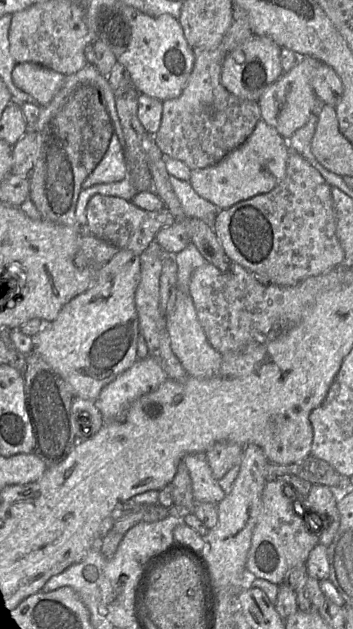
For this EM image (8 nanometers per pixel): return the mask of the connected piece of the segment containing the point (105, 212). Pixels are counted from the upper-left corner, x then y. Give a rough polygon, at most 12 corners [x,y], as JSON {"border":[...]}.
{"border":[[104,195],[90,199],[84,233],[142,254],[176,222]]}

